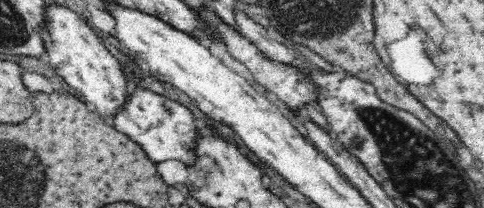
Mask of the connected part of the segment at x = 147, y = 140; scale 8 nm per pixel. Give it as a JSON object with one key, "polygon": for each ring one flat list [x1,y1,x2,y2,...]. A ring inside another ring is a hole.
{"polygon":[[139,86,133,87,125,104,113,118,115,128,129,134,137,144,143,146,147,156,155,162,179,160,185,166,194,163,196,144,195,117,184,105,167,95,159,95]]}

